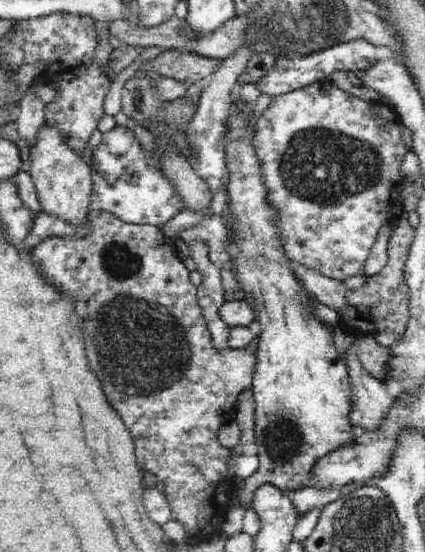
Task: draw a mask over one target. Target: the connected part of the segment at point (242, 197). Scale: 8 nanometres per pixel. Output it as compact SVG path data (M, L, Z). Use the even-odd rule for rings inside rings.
M249 108L246 114L233 116L229 125L232 127L228 135L227 147L227 171L228 171L228 197L229 205L235 207L240 214L236 221L237 246L231 248L231 253L238 256L238 277L248 299L255 298L254 304L258 312L258 323L261 325L259 338L259 352L257 368L253 379L253 398L255 401L255 442L258 446L259 468L251 477L244 479L234 495L237 505L245 508L253 503L253 493L260 483L270 482L280 489L288 492L300 491L304 487L314 487L316 481L315 467L317 463L327 455L335 451L349 448L356 443L352 438L353 426L350 423L350 411L352 411L352 387L349 380L346 363L338 355L334 347L333 333L312 314L312 307L308 306L309 296L305 289L298 283L292 274L290 260L282 250L278 242L278 234L275 229L275 217L273 211L265 203L265 188L263 187L260 166L254 156L254 150L250 142L246 142L245 129L249 122Z

